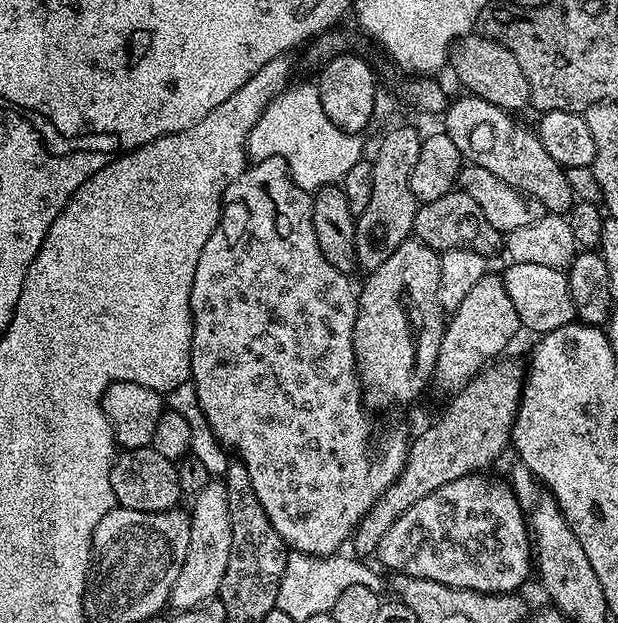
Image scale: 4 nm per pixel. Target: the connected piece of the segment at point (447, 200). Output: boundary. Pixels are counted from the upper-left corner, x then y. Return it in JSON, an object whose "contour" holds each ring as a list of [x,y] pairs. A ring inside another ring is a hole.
{"contour":[[[459,188],[450,191],[439,200],[430,200],[417,209],[416,219],[412,225],[415,241],[426,244],[432,250],[443,252],[462,248],[473,250],[485,256],[500,254],[502,250],[502,232],[482,216],[482,208],[471,196],[466,196]]]}

